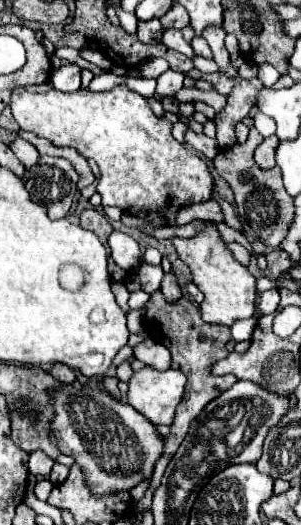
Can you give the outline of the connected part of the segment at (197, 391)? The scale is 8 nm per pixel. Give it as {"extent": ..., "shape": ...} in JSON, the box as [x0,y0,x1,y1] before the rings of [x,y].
{"extent":[145,291,237,453],"shape":[[[155,291],[147,303],[147,313],[145,313],[145,327],[149,329],[147,333],[163,343],[171,355],[173,361],[179,365],[179,369],[187,375],[187,385],[185,385],[185,395],[175,411],[175,419],[171,425],[171,435],[165,437],[165,453],[175,453],[181,445],[181,441],[185,439],[187,431],[189,431],[189,423],[191,419],[215,397],[219,397],[225,389],[229,389],[237,379],[227,375],[227,377],[213,377],[211,375],[211,365],[223,357],[229,355],[227,351],[227,343],[231,339],[231,331],[223,325],[209,325],[203,323],[199,317],[199,307],[189,301],[189,299],[179,299],[175,303],[167,303],[163,299],[163,293]]]}

